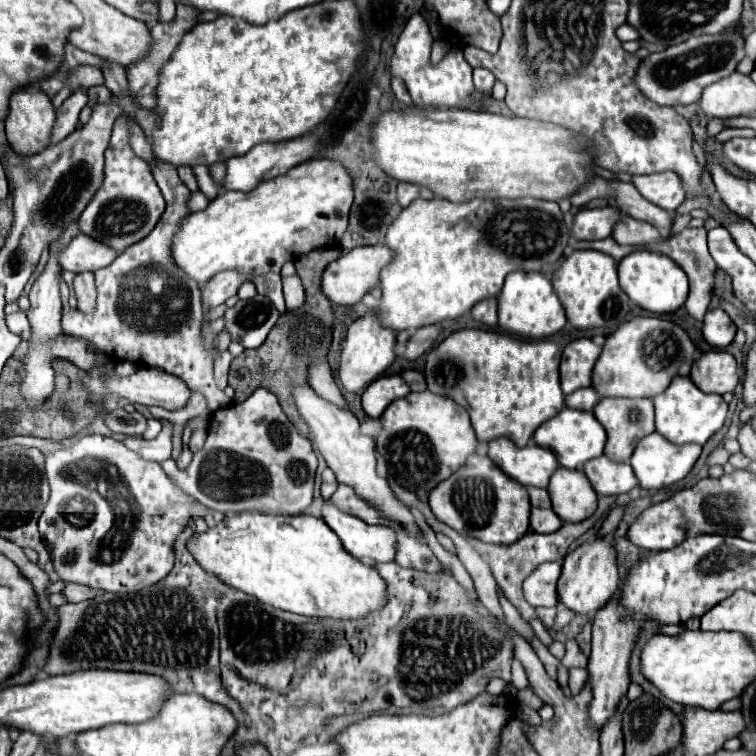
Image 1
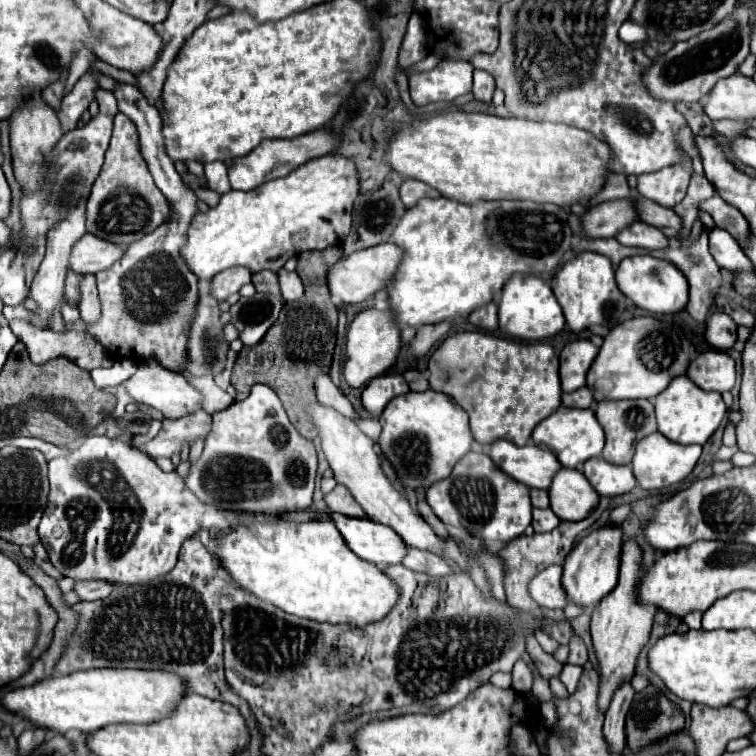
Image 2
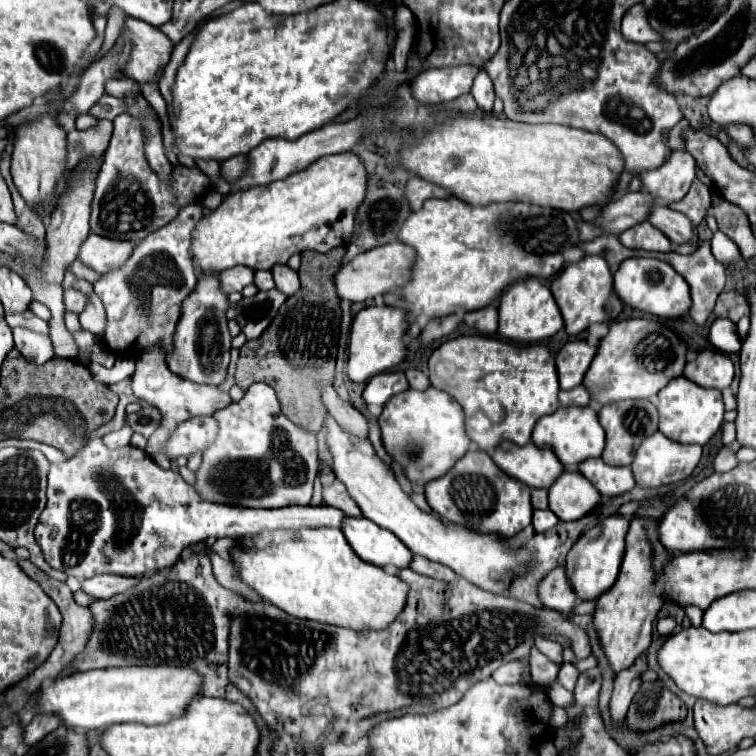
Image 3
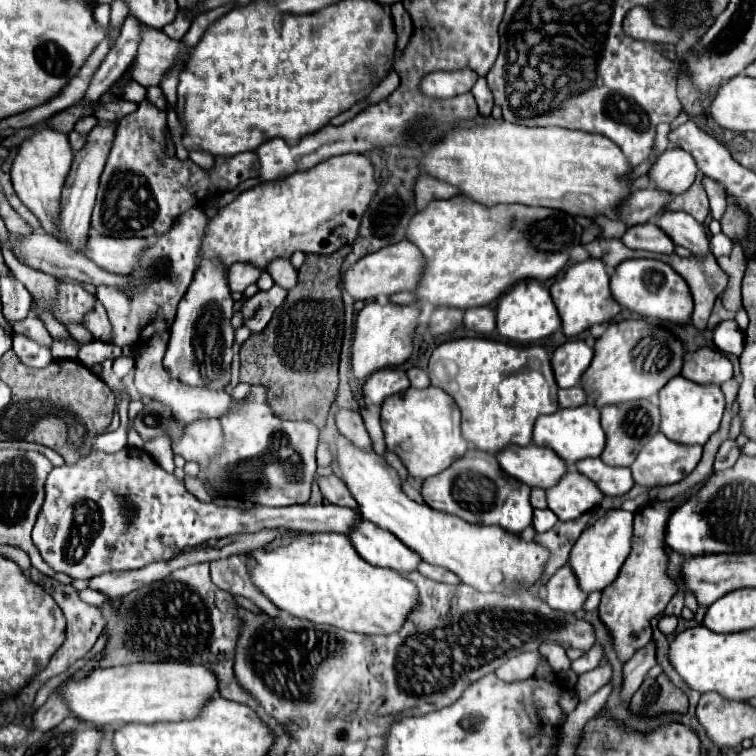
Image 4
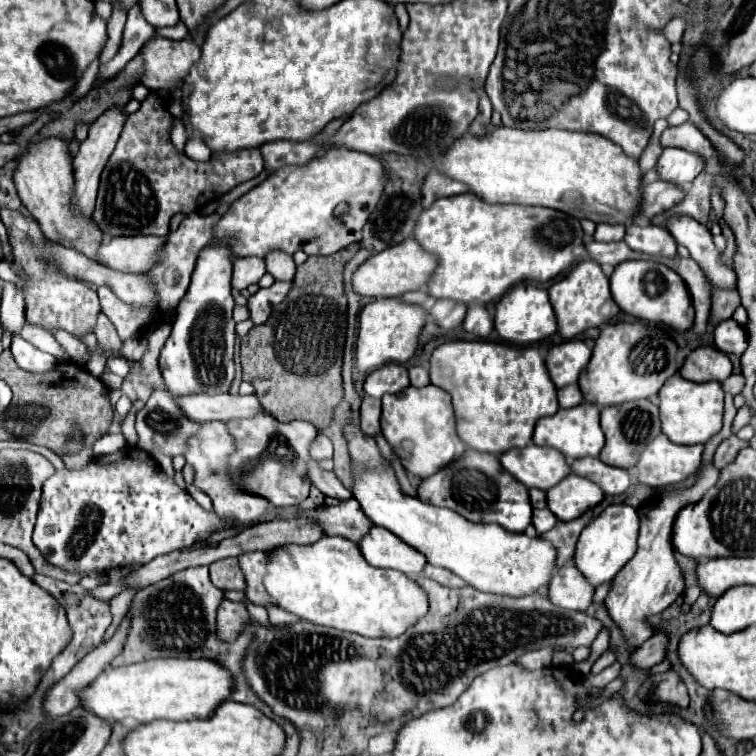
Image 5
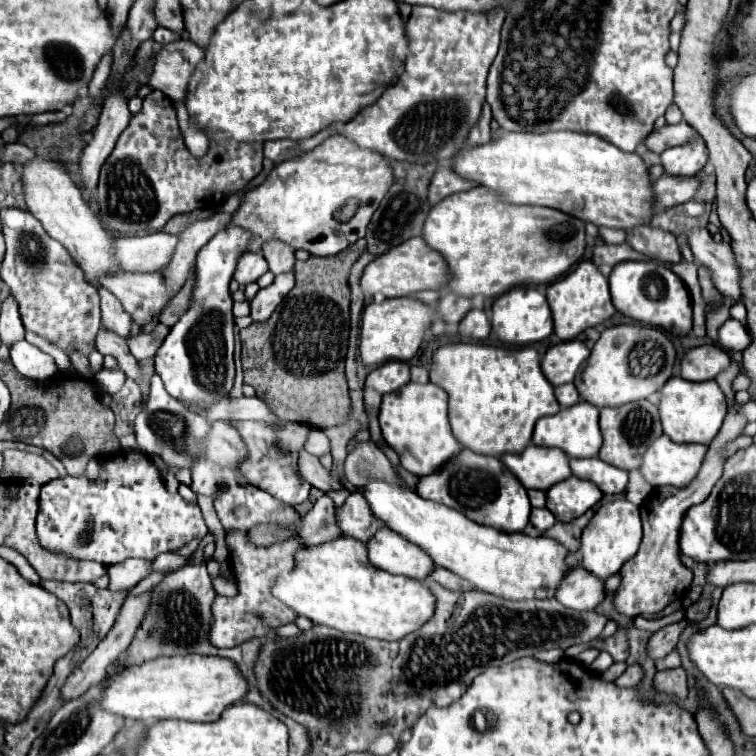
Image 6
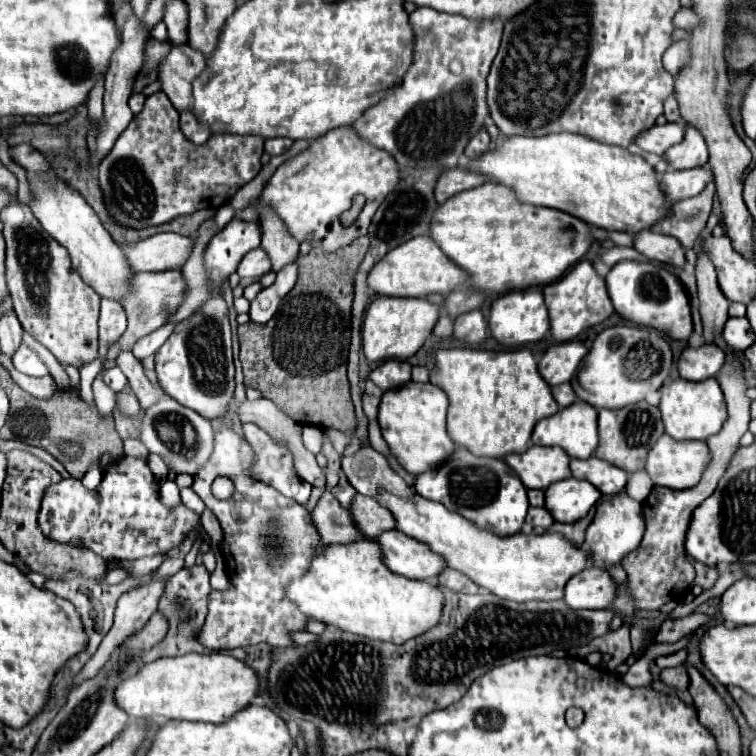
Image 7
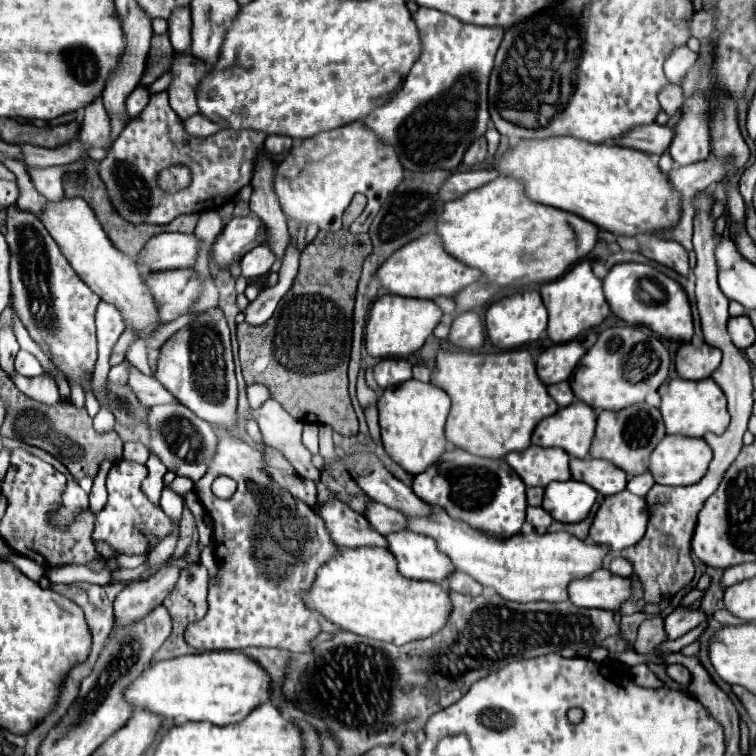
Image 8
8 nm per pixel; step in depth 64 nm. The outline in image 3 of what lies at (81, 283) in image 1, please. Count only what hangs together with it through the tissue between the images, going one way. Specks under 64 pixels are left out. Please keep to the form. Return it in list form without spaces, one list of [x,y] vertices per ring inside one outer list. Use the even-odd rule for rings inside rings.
[[[96,294],[88,296],[88,304],[84,308],[84,312],[80,314],[80,324],[84,330],[92,332],[94,336],[100,336],[106,328],[106,312],[104,306],[100,302],[100,298]]]

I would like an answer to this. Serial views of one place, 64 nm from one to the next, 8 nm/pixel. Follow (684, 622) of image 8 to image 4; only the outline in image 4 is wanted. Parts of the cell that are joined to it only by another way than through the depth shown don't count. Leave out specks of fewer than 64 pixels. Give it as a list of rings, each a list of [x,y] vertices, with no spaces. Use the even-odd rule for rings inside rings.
[[[650,642],[644,648],[640,648],[626,664],[624,664],[624,700],[630,700],[632,694],[640,688],[644,682],[648,670],[656,666],[656,644]]]

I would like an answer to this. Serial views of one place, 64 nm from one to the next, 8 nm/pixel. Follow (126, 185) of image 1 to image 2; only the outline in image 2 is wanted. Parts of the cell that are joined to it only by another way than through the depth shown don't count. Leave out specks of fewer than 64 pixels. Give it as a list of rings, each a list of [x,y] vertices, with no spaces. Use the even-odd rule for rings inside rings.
[[[120,112],[114,118],[114,132],[106,150],[106,162],[88,198],[88,232],[108,242],[128,246],[156,230],[168,216],[170,204],[154,184],[154,178],[140,154],[136,124]]]

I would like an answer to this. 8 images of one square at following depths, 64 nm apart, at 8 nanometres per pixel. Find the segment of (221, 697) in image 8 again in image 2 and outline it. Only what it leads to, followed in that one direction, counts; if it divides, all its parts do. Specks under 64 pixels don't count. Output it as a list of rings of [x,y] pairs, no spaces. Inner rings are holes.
[[[86,670],[68,676],[52,676],[28,688],[18,688],[2,698],[2,704],[16,714],[28,718],[34,726],[50,728],[66,734],[68,730],[94,732],[108,724],[132,722],[152,724],[166,718],[172,708],[188,694],[188,686],[180,674],[164,670]]]

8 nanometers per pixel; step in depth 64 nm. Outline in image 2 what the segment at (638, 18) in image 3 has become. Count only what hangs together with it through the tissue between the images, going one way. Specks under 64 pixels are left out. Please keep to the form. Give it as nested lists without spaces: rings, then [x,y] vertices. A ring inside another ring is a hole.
[[[628,18],[622,26],[620,26],[620,38],[624,40],[624,42],[628,42],[628,44],[632,44],[632,42],[646,42],[646,30],[644,30],[644,26],[640,26],[638,22],[634,22],[632,18]]]

